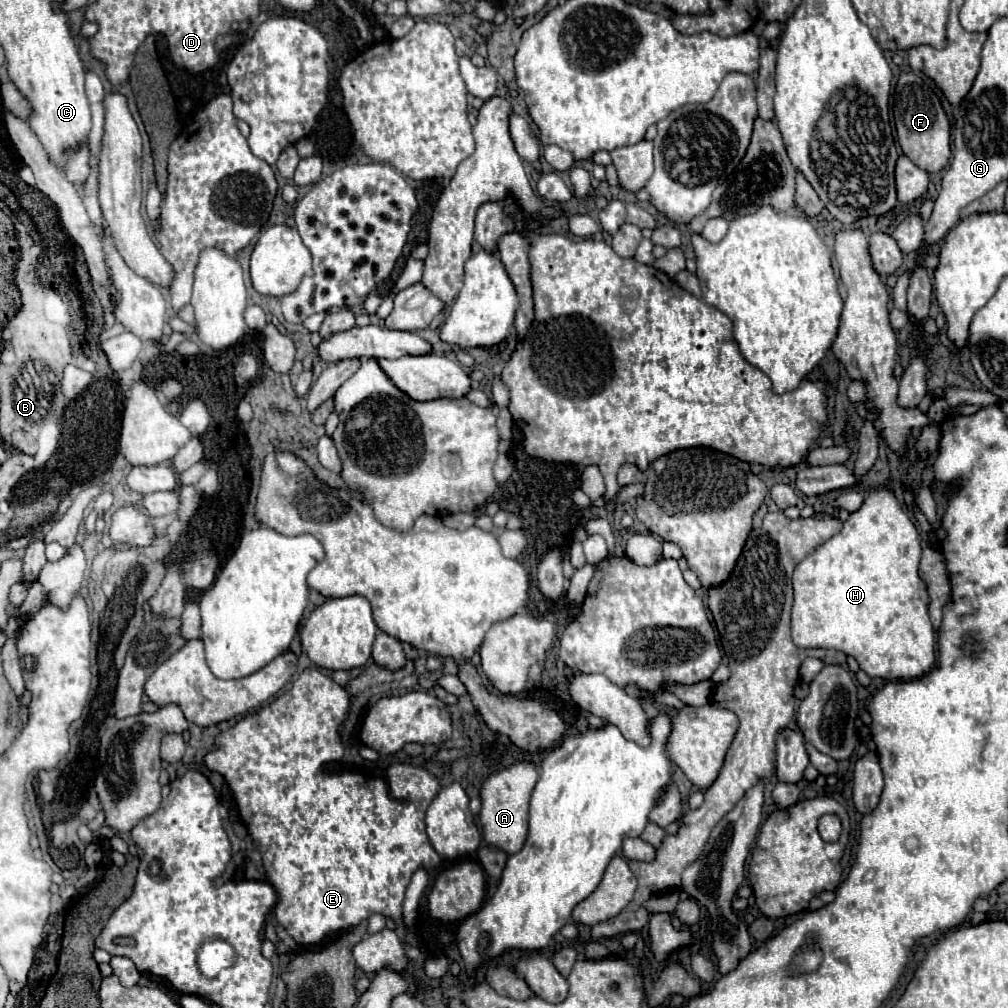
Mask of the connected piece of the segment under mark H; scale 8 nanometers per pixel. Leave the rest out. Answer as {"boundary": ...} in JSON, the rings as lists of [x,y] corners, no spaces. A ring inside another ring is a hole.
{"boundary":[[[889,489],[873,491],[869,495],[869,499],[865,499],[861,509],[849,515],[849,519],[845,521],[839,535],[833,535],[831,539],[827,539],[819,547],[815,547],[815,551],[811,551],[795,567],[795,573],[793,573],[795,601],[793,601],[793,611],[791,611],[791,639],[793,639],[793,643],[797,647],[823,647],[823,649],[843,651],[843,653],[855,657],[859,667],[869,677],[879,677],[879,679],[885,679],[885,681],[923,677],[925,673],[929,673],[933,669],[933,665],[937,661],[937,651],[935,651],[937,639],[935,639],[935,631],[933,631],[933,625],[931,625],[931,619],[929,619],[929,601],[931,599],[929,599],[929,593],[927,593],[927,583],[919,575],[919,563],[921,563],[921,541],[919,541],[919,533],[915,529],[915,523],[909,519],[909,515],[903,511],[903,507],[899,505],[899,501],[895,499],[895,495]]]}

